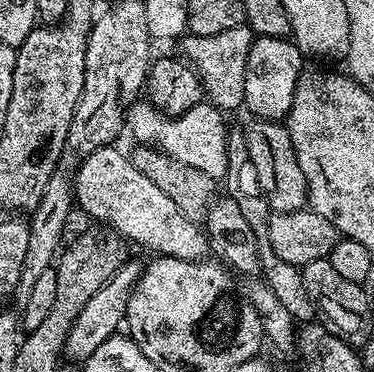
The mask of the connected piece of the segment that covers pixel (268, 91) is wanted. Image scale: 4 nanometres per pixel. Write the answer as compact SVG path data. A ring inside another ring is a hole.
M264 37L255 38L252 49L248 49L248 65L244 69L244 107L254 114L255 120L285 120L292 109L292 97L296 85L304 70L304 54L289 38Z

